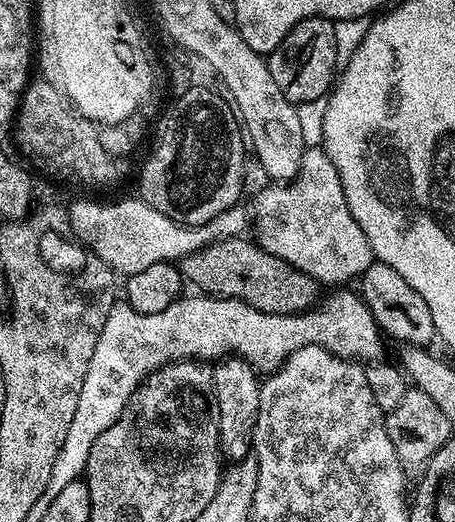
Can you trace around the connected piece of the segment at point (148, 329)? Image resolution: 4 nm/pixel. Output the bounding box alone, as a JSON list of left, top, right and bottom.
[41,289,386,505]

